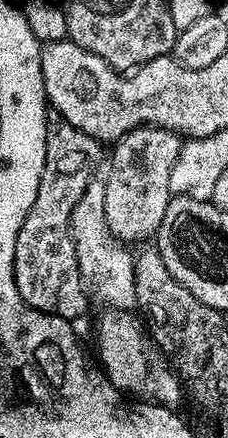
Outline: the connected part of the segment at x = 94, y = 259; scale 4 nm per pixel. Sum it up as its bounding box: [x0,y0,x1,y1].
[69,179,136,311]

